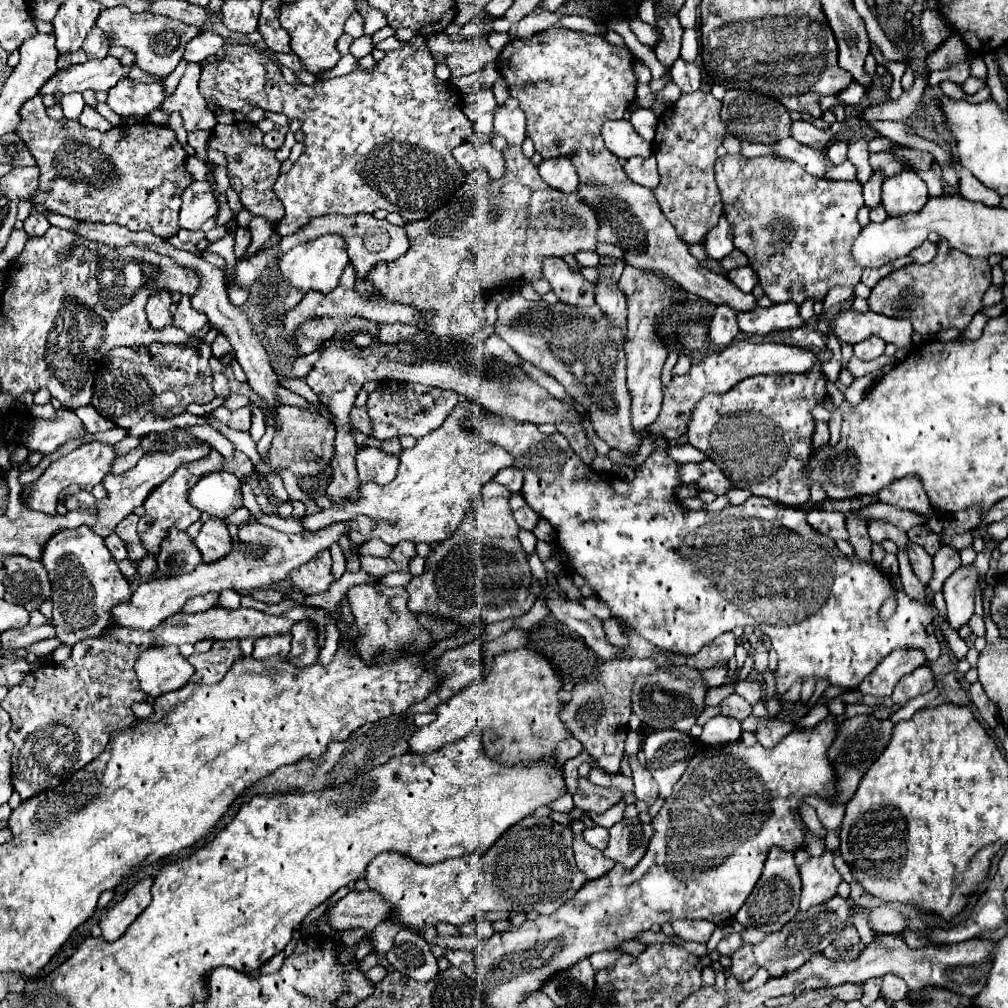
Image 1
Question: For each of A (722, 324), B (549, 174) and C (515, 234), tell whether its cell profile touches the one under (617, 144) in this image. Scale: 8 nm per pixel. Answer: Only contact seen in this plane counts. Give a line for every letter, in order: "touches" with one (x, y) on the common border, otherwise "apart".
A: apart
B: apart
C: apart

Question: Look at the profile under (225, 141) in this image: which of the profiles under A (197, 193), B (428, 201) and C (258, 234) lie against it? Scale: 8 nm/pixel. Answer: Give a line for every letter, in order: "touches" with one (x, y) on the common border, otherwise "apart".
A: apart
B: touches (278, 199)
C: touches (265, 218)

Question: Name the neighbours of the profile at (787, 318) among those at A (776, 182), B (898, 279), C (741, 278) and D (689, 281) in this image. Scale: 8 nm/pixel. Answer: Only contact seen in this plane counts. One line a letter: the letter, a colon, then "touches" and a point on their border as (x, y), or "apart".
A: touches (786, 302)
B: apart
C: apart
D: touches (747, 311)

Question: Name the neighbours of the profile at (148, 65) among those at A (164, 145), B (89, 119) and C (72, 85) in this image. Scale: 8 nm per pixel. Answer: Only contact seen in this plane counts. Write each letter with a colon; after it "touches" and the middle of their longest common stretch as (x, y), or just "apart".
A: apart
B: apart
C: touches (145, 71)

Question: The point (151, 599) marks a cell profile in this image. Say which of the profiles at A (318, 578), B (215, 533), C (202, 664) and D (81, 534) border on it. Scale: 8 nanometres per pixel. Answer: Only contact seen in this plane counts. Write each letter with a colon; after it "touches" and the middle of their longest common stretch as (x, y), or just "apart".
A: touches (307, 561)
B: touches (221, 557)
C: apart
D: touches (120, 603)

